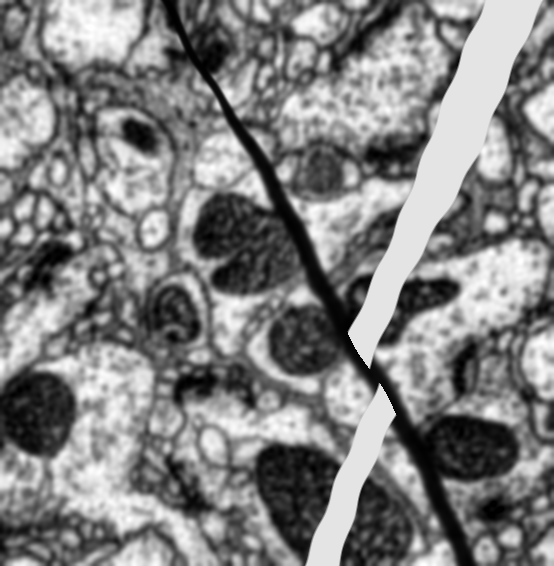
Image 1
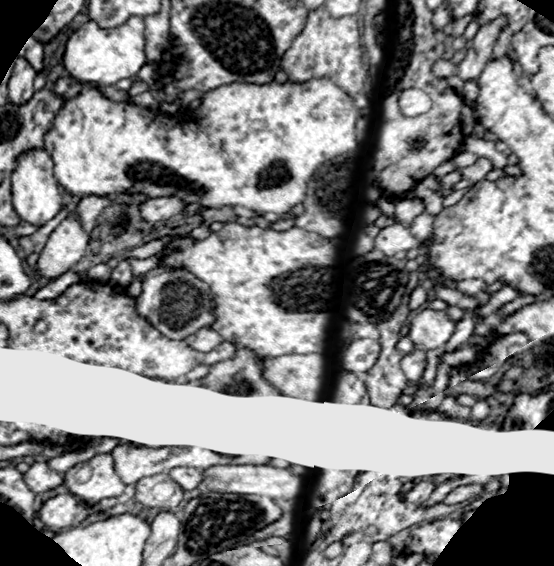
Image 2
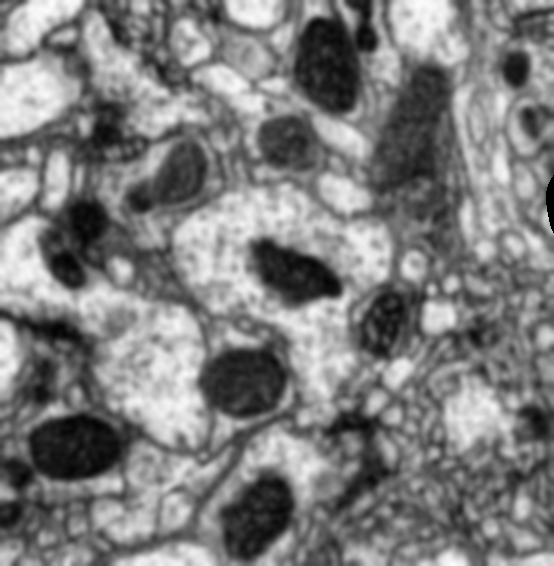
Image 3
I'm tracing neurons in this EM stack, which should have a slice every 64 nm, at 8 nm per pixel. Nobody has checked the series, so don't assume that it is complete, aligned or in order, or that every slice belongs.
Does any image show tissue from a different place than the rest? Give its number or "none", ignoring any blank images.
none

